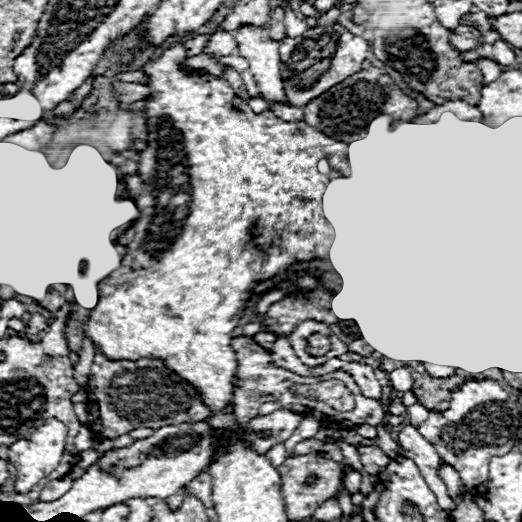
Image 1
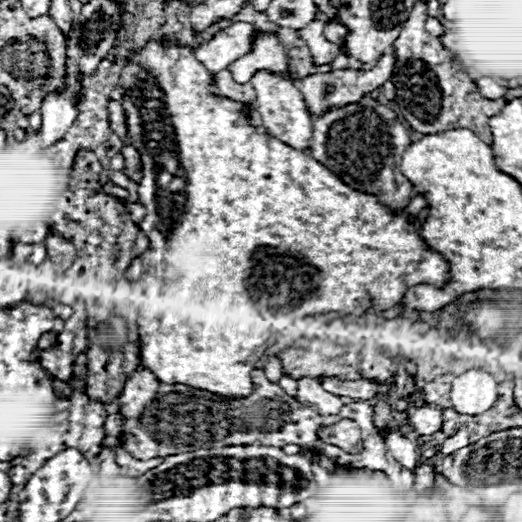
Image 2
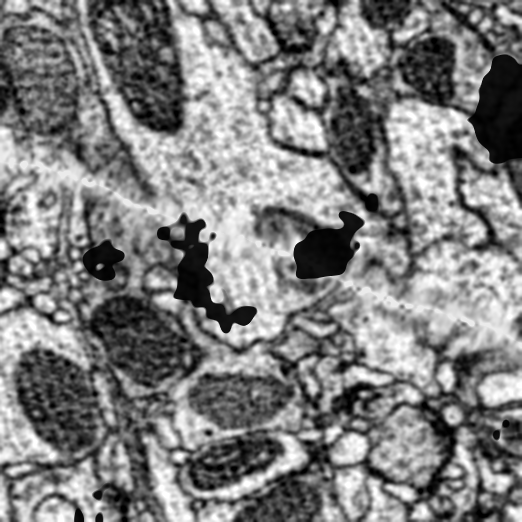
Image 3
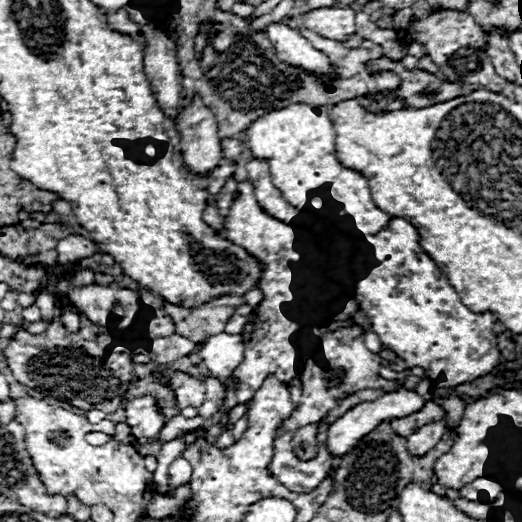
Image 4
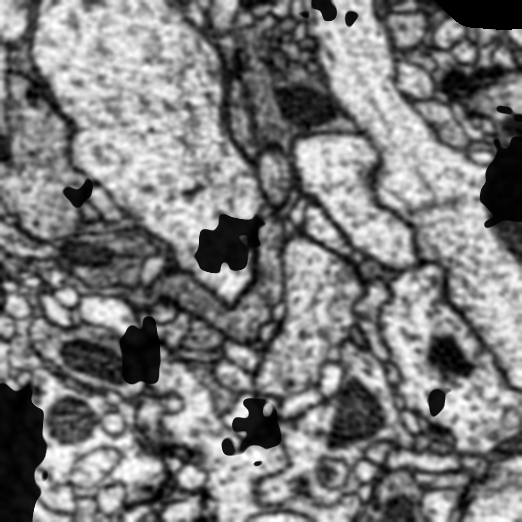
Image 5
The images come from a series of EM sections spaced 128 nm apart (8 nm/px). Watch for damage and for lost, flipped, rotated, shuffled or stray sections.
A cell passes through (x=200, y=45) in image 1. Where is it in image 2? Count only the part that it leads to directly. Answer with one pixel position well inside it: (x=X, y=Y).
(x=232, y=42)

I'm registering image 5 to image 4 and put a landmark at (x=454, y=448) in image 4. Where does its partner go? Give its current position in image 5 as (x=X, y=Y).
(x=471, y=511)

